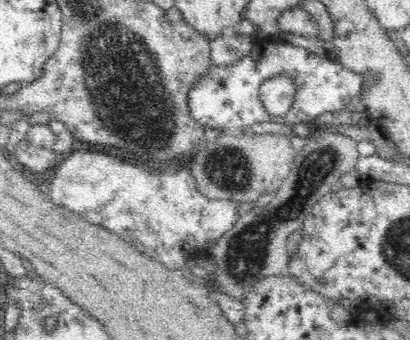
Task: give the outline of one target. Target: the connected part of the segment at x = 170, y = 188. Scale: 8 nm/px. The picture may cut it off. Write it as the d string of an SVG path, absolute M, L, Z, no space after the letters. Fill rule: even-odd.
M76 146L57 162L55 171L49 187L53 203L81 215L85 221L93 225L107 227L109 231L125 239L129 245L137 247L141 253L153 257L153 260L163 263L169 269L181 269L189 257L193 259L197 255L203 255L203 249L208 244L211 244L210 249L213 249L218 239L233 227L239 217L239 202L230 199L209 199L197 189L195 177L190 172L188 164L180 164L173 170L149 173L143 171L139 165L123 161L123 156L114 157L112 153L89 151Z

